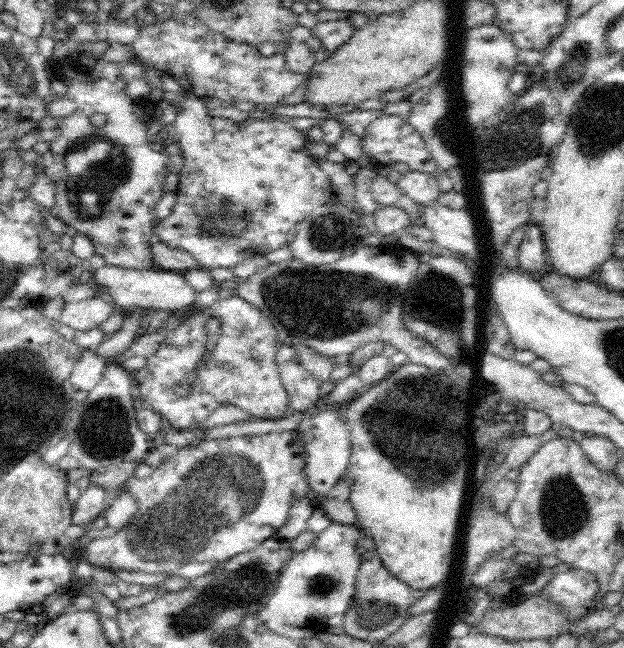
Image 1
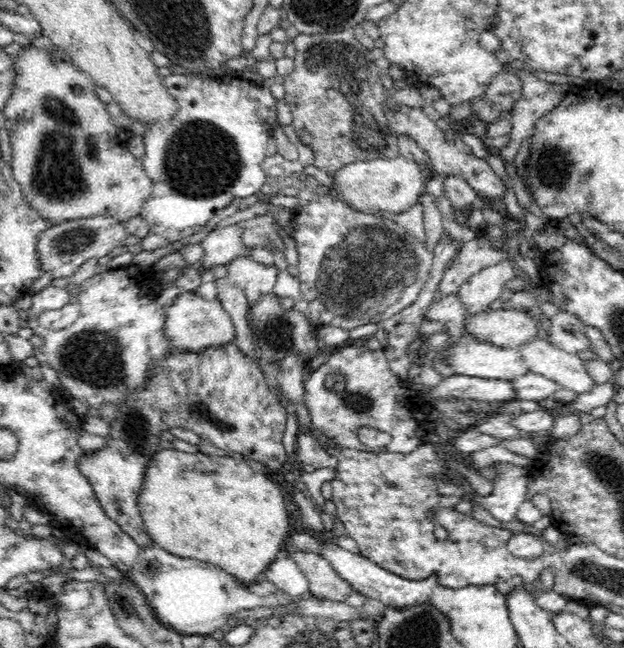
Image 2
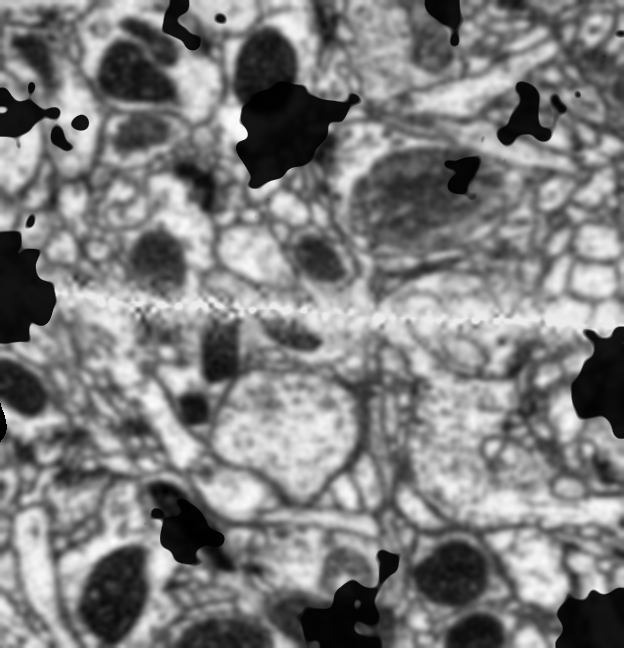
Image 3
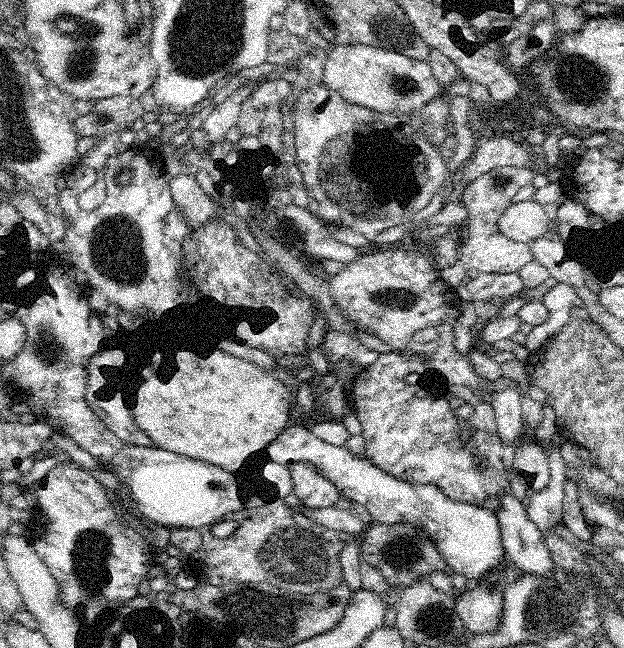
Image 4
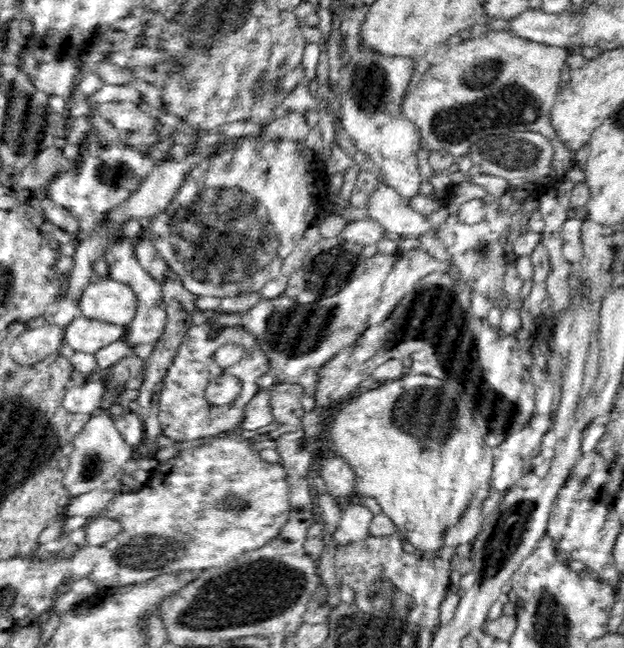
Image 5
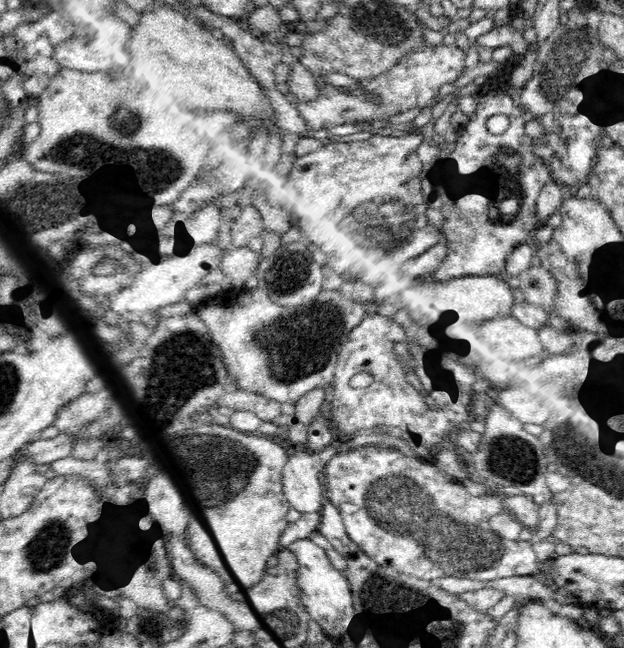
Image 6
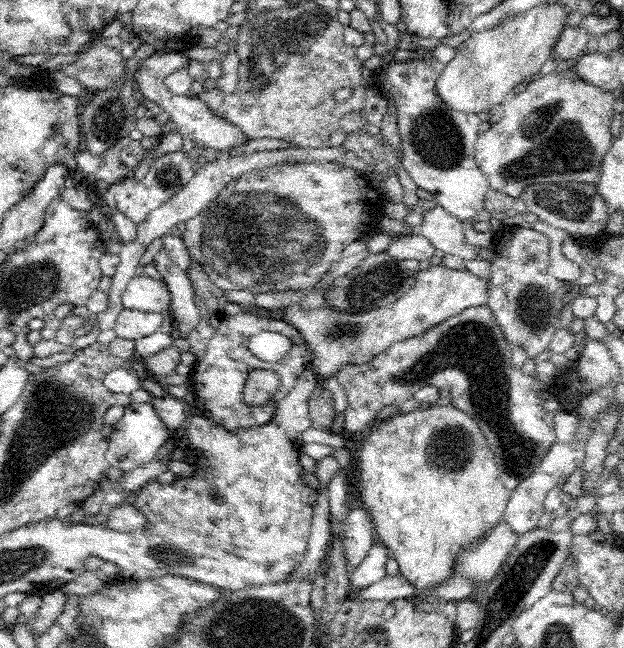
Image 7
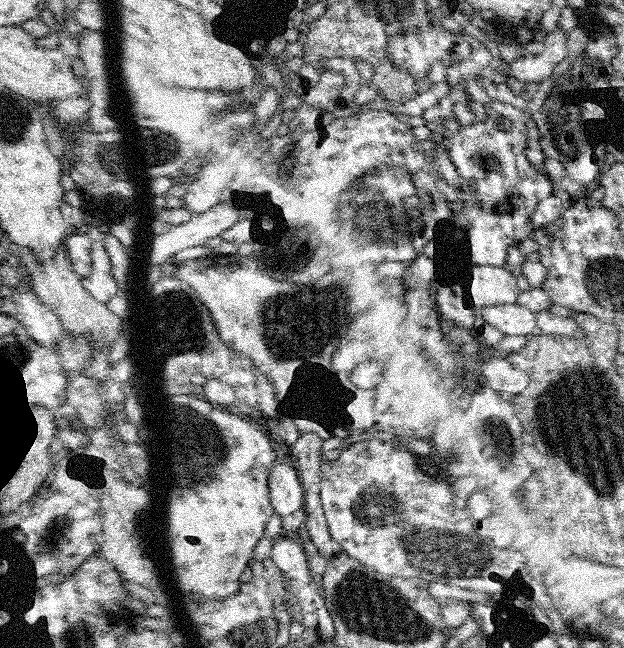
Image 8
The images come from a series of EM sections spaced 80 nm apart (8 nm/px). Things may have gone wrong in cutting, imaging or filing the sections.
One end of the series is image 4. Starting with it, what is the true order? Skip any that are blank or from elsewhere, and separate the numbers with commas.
4, 2, 3, 7, 5, 8, 6, 1

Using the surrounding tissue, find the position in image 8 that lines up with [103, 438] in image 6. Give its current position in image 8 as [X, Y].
[114, 420]

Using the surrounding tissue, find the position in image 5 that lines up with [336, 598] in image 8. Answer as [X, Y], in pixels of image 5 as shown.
[297, 577]

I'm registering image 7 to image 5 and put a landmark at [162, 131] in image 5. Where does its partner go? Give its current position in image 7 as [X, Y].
[220, 135]

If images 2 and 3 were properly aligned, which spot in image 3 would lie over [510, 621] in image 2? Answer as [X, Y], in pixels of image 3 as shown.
[556, 563]

